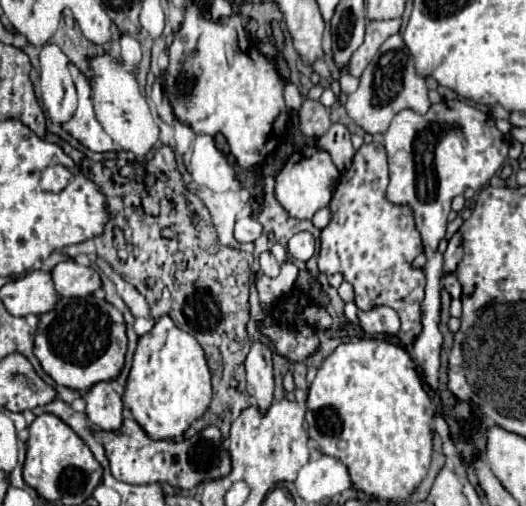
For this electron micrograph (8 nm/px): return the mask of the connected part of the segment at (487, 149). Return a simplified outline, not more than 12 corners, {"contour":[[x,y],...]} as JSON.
{"contour":[[468,102],[402,110],[384,134],[386,198],[426,254],[416,366],[436,388],[450,202],[484,188],[510,142]]}

